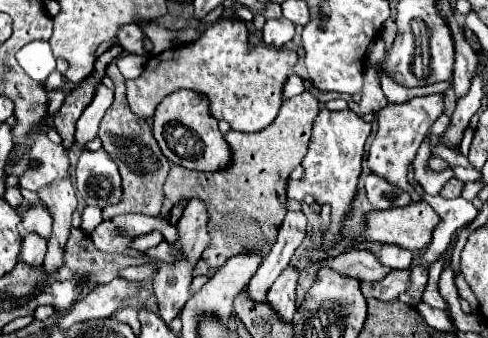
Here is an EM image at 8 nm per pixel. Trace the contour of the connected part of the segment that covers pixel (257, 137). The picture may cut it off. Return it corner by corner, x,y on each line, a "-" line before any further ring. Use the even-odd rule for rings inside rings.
303,92
283,102
277,118
261,132
245,134
229,130
225,140
231,148
231,168
219,172
187,170
183,166
171,166
165,196
177,204
181,200
201,198
209,208
209,232
211,244
203,252
203,260
211,268
223,266
235,254
263,254
275,244
277,226
287,212
287,182
289,174
301,164
307,154
307,142
313,132
313,122
319,114
319,102
311,92

